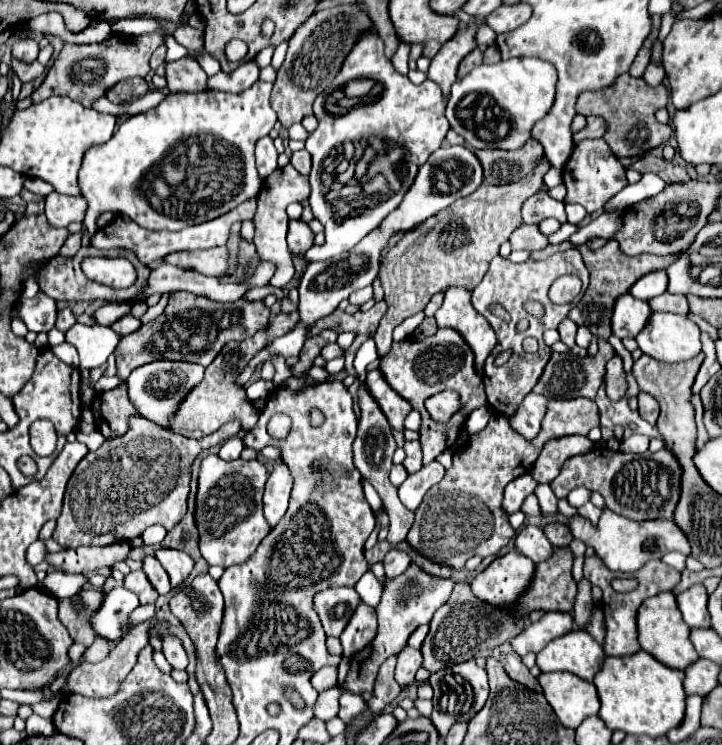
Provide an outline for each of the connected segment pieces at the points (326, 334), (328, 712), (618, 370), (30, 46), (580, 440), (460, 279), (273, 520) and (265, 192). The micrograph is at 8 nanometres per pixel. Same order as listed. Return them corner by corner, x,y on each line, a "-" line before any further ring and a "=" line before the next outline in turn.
323,330
321,334
315,334
315,336
307,338
307,344
305,344
303,350
301,350
301,358
299,358
299,362
293,366
295,378
301,378
301,372
307,370
307,368
311,368
313,358
319,356
321,348
323,348
327,342
335,342
335,340
337,340
337,334
335,334
333,330
=
329,688
319,694
319,702
315,704
315,716
321,720
331,720
337,716
337,690
=
613,356
607,362
607,374
605,374
605,386
607,386
607,396
611,400
619,400
625,394
625,376
623,376
623,360
621,356
=
33,38
19,40
13,45
13,57
21,60
21,62
25,62
25,64
35,62
37,54
39,54
39,44
=
587,436
553,438
543,446
531,474
537,482
553,482
567,458
587,454
591,448
595,448
595,442
591,442
=
543,156
521,182
505,186
481,184
473,194
459,198
453,206
441,210
439,214
425,220
419,228
405,234
389,250
379,268
379,278
387,302
387,314
383,316
375,332
379,357
391,350
393,328
401,324
403,318
409,318
423,310
435,292
451,286
473,290
483,280
489,262
499,254
499,246
509,240
511,232
517,226
523,224
521,206
541,188
543,176
549,168
551,164
547,162
547,156
=
277,462
273,474
267,480
265,494
263,494
265,518
271,528
275,528
287,512
287,500
289,500
291,486
293,486
293,478
291,478
287,466
283,462
=
287,164
285,168
277,168
273,174
269,174
263,180
259,198
257,198
257,212
253,218
255,224
255,236
253,242
257,246
257,254
261,256
261,260
269,260
277,266
273,278
271,278
271,286
273,288
283,288
287,286
295,276
295,269
292,263
292,254
290,253
285,236
287,236
287,214
285,208
291,202
303,202
309,198
309,178
299,174
291,164

